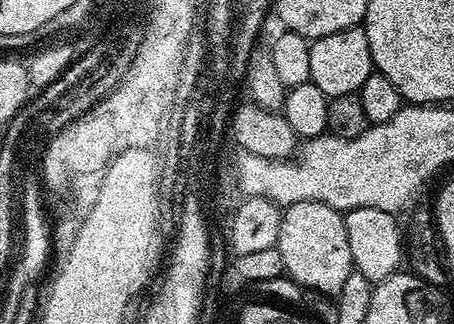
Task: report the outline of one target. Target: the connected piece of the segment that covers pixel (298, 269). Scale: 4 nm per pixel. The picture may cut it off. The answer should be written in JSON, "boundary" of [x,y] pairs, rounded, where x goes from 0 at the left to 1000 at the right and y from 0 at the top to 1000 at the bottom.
{"boundary":[[[670,614],[626,642],[608,762],[623,781],[628,849],[665,886],[727,917],[756,892],[756,867],[782,830],[773,756],[764,756],[764,694],[753,654],[729,633]]]}

